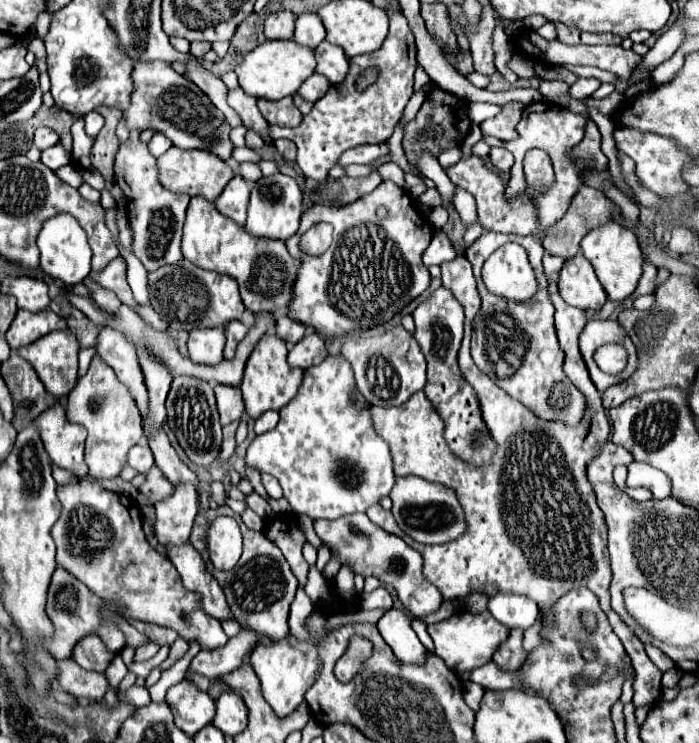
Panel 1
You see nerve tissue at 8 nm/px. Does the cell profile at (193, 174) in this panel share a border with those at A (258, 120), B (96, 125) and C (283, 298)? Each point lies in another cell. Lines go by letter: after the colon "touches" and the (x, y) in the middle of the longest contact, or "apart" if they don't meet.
A: apart
B: apart
C: touches (203, 197)

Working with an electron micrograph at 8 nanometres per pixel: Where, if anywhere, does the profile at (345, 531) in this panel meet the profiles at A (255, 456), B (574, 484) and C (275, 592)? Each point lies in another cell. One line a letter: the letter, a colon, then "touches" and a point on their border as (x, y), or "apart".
A: touches (339, 517)
B: touches (409, 547)
C: apart

